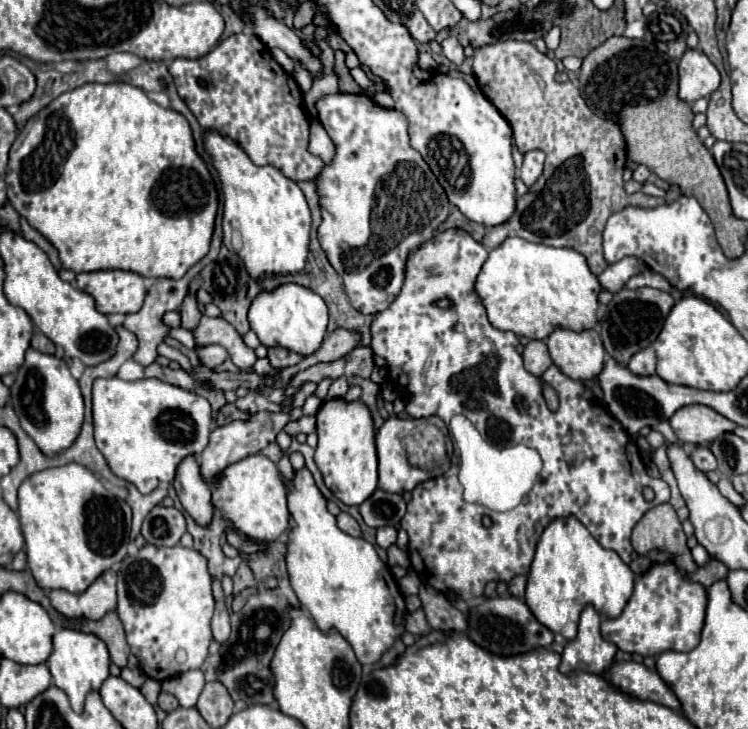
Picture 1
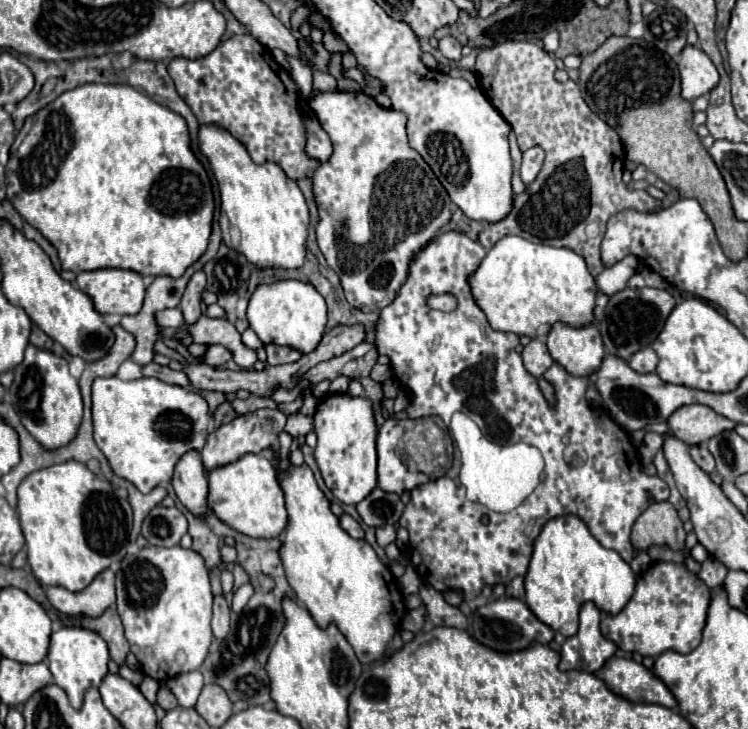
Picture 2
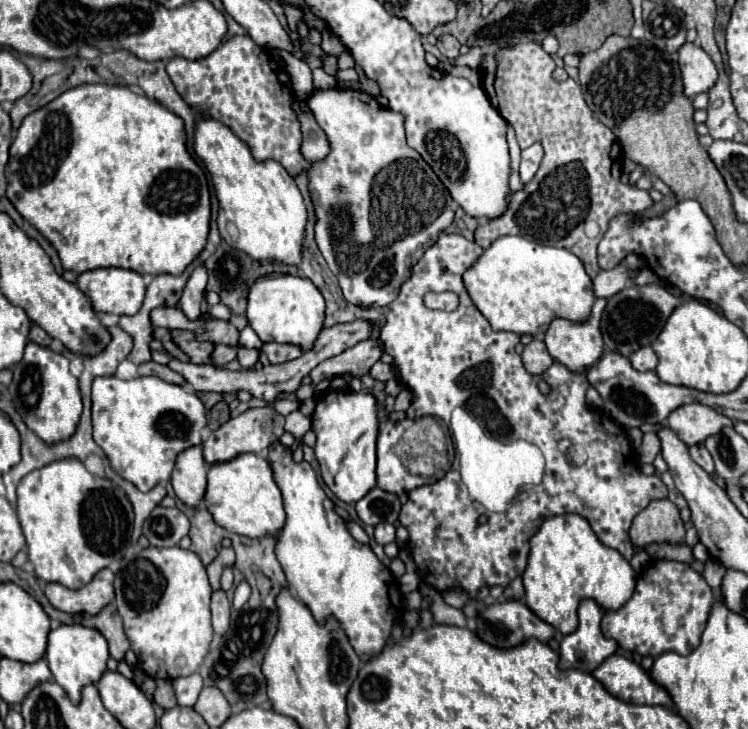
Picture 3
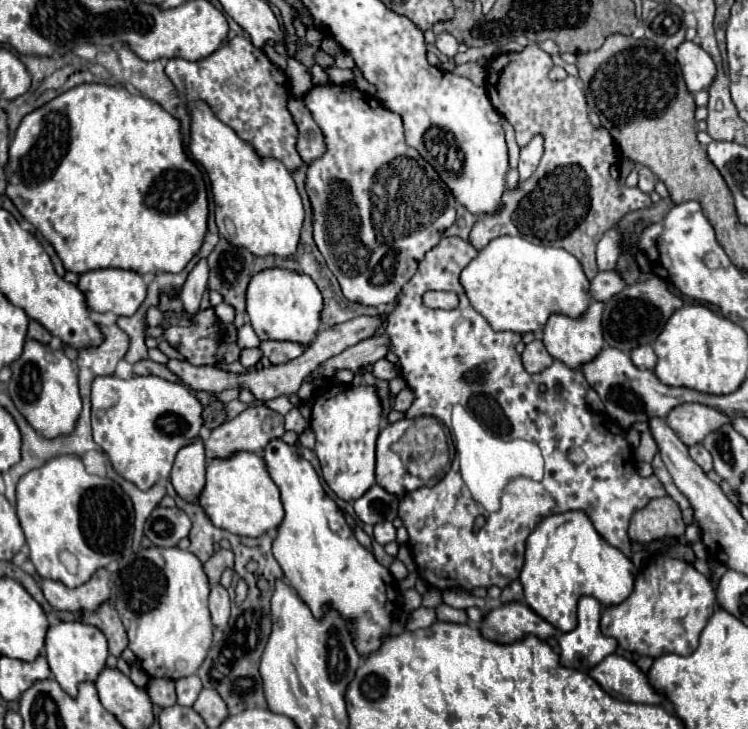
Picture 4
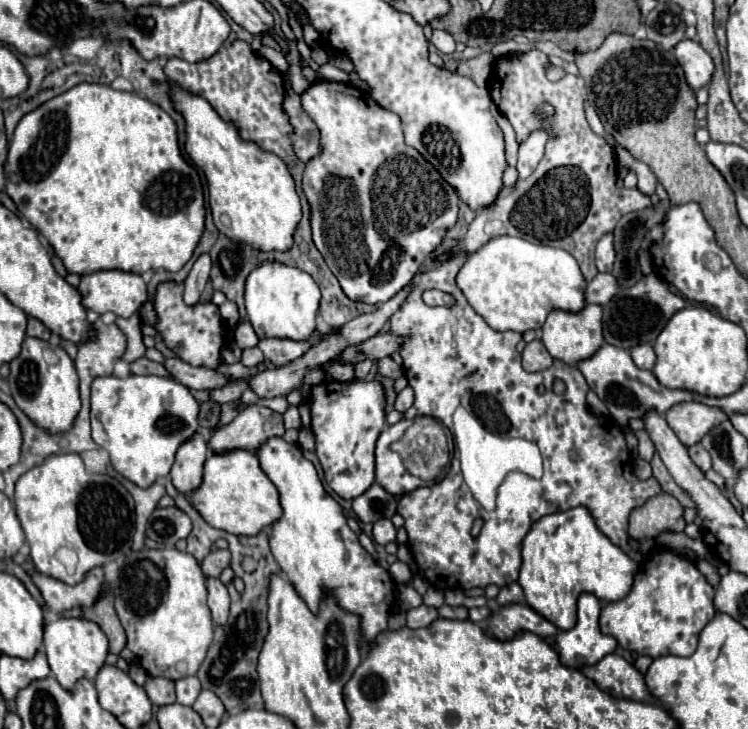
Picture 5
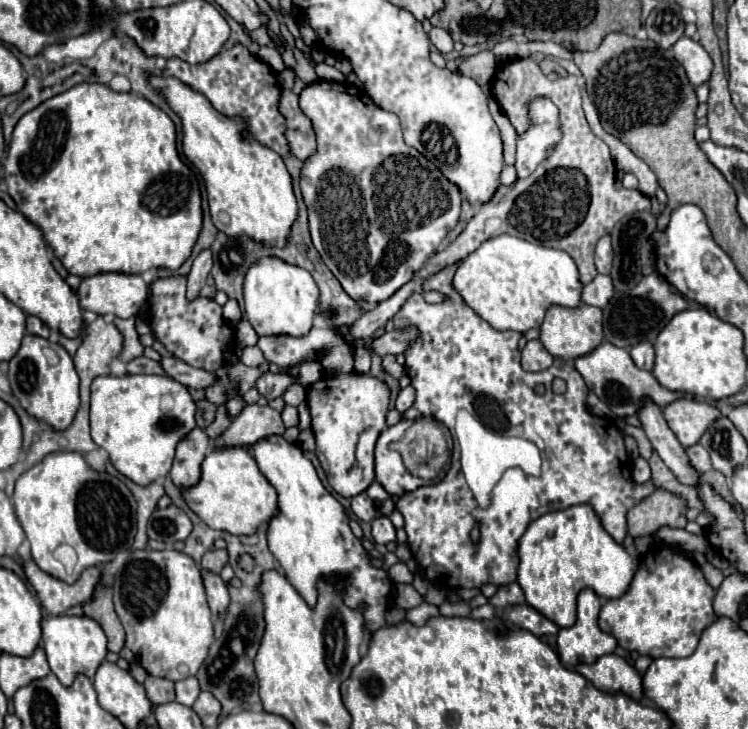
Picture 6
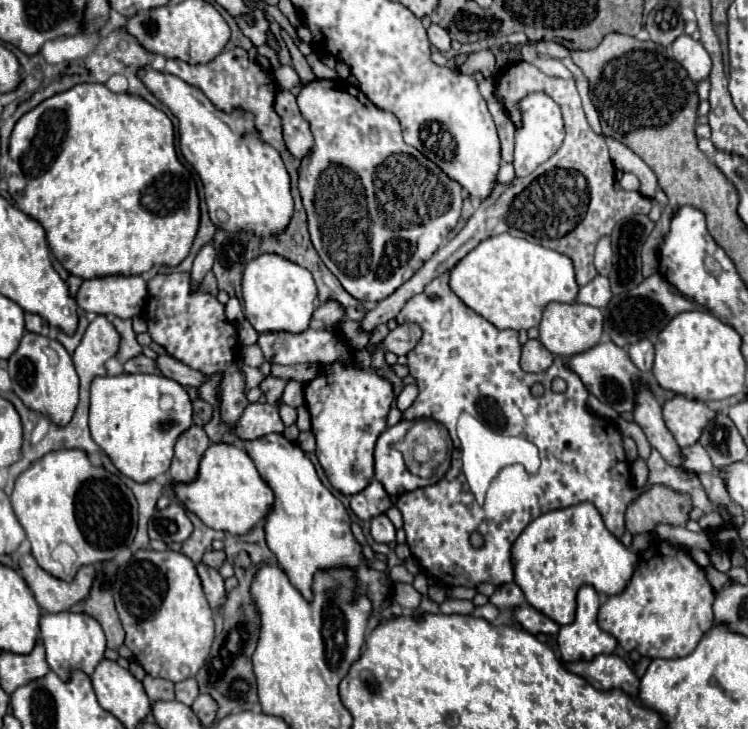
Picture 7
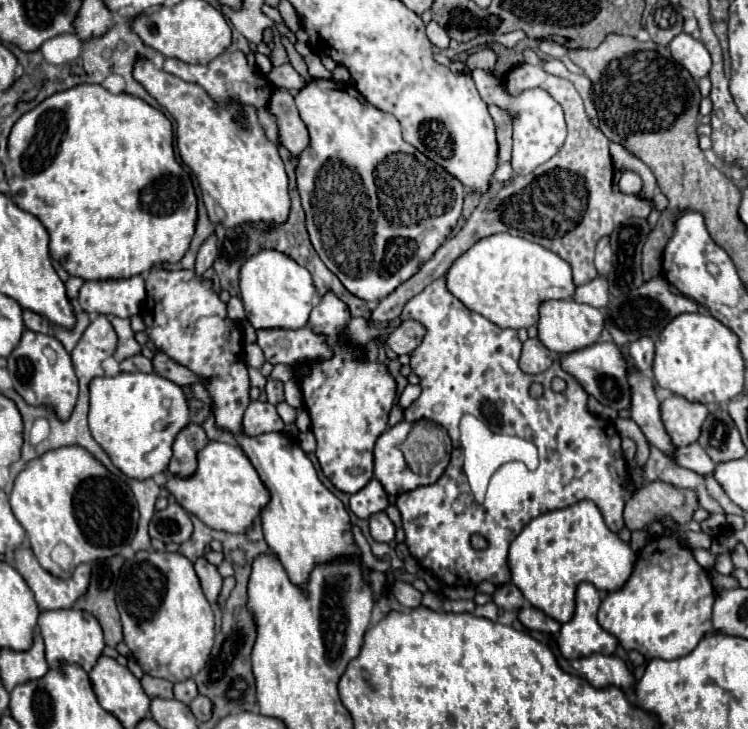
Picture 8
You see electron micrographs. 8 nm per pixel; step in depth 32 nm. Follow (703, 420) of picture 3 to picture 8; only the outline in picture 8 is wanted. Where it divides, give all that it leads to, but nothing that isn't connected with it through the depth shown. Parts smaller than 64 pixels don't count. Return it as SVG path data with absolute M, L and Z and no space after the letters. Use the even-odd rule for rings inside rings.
M670 396L660 406L662 424L674 446L688 446L698 440L700 428L708 416L708 408L688 402L682 396Z

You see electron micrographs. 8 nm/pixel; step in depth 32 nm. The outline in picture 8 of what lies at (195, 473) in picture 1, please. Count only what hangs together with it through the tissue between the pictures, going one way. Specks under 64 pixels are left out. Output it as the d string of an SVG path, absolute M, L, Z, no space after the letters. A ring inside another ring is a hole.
M190 422L178 432L174 440L174 454L168 464L168 470L180 476L190 476L196 470L196 454L200 452L200 448L204 448L204 444L208 444L206 432L202 430L202 426Z

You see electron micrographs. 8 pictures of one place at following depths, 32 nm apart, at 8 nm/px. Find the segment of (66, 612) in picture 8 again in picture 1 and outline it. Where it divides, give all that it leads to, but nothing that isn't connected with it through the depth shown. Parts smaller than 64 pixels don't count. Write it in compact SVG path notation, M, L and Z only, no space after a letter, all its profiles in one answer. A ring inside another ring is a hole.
M60 628L54 638L52 638L52 654L48 658L48 668L54 678L54 686L66 692L72 708L76 712L82 712L84 708L84 698L90 690L100 690L102 682L110 676L108 672L110 664L110 654L98 636L92 636L88 632L72 630L72 628Z

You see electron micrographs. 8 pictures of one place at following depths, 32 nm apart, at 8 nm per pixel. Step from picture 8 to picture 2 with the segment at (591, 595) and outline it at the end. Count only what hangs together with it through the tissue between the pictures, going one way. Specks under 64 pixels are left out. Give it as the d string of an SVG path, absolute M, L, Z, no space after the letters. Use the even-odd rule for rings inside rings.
M584 602L580 608L580 626L578 632L564 640L560 650L560 668L584 668L588 672L596 672L608 656L616 652L616 644L606 640L600 632L602 612L592 602Z

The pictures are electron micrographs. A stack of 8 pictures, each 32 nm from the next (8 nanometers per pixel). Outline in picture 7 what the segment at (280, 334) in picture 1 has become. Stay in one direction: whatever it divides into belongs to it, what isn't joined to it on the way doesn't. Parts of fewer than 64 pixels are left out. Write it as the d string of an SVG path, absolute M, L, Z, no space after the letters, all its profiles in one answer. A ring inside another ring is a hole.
M260 254L256 260L250 260L242 272L242 300L244 314L256 332L302 332L308 328L312 312L316 308L314 300L318 296L312 274L278 256L278 254Z

